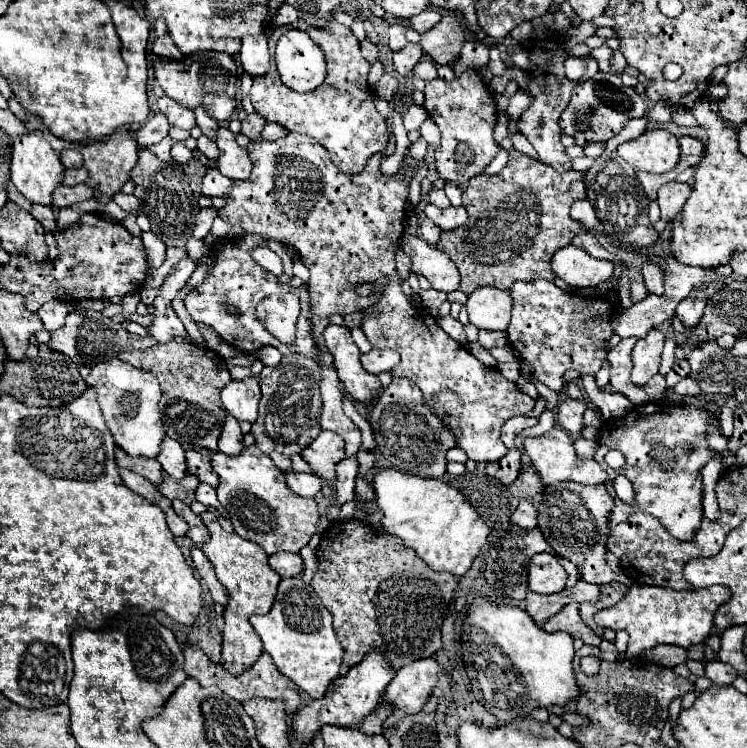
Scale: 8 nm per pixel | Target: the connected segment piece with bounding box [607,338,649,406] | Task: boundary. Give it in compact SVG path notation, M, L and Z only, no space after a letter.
M623 338L615 348L607 352L607 360L611 364L611 380L609 384L623 396L627 396L633 404L647 404L649 398L643 386L635 386L631 382L631 350L637 338Z

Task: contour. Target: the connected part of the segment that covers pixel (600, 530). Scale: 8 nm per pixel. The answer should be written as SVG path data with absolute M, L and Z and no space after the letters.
M559 482L545 486L541 500L537 498L539 530L549 542L551 550L581 568L581 580L591 584L607 584L619 580L605 562L607 548L607 516L613 508L613 498L604 484L582 485L576 482Z

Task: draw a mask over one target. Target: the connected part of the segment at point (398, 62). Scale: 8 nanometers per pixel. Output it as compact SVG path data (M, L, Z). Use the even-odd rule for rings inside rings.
M409 42L403 50L397 50L397 52L393 54L393 66L395 66L395 70L397 70L401 76L407 76L407 74L411 74L413 66L421 60L421 56L423 56L421 46Z

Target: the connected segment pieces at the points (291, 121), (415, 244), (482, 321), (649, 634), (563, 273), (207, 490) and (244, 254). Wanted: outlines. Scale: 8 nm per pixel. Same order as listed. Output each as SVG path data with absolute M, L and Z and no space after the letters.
M333 16L327 20L327 26L307 26L305 22L297 22L297 28L307 30L311 36L315 36L317 44L323 46L327 56L325 82L313 92L299 94L281 82L277 66L271 64L267 74L253 78L251 102L267 120L277 122L289 132L315 138L329 152L333 164L343 174L361 174L363 166L367 166L367 158L383 152L391 136L387 120L373 106L373 92L367 84L371 64L361 56L361 46L353 32L339 24Z
M403 232L401 250L411 258L411 272L425 276L431 288L447 294L457 290L459 272L445 252L427 244L417 236L411 236L409 232Z
M483 286L475 290L465 308L469 314L469 322L479 330L501 330L505 332L511 320L511 294L507 290Z
M633 584L617 604L599 610L595 614L595 622L601 628L611 628L613 632L625 630L629 634L625 656L637 658L645 650L651 650L659 644L675 644L681 648L689 648L693 644L703 642L711 634L713 616L717 608L725 604L729 598L731 590L727 586L709 586L703 590L675 592L671 588Z
M573 244L553 254L551 268L557 278L573 288L597 286L613 274L613 264L609 260L597 260Z
M199 482L197 490L195 490L195 498L197 498L201 504L205 504L207 508L215 508L219 514L223 514L223 516L225 516L225 510L223 510L223 506L219 504L219 500L217 500L217 494L215 494L215 488L213 488L213 486L207 486L207 484Z
M257 234L221 242L215 250L215 264L207 272L203 284L195 286L185 294L185 308L189 310L193 322L211 326L227 344L235 346L241 352L255 352L267 344L279 348L279 344L283 344L273 334L269 334L267 328L261 324L261 320L257 320L255 316L255 308L265 296L287 290L301 300L301 310L309 308L309 292L305 288L289 288L287 284L279 284L277 276L273 276L269 270L265 270L251 258L253 248L265 244L267 240L259 238Z

